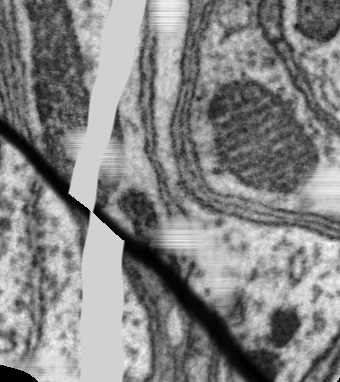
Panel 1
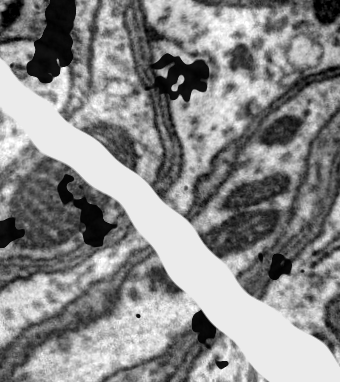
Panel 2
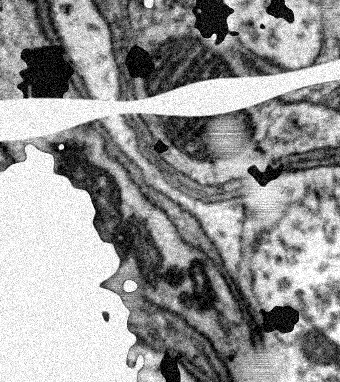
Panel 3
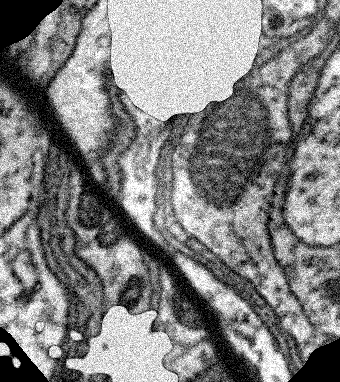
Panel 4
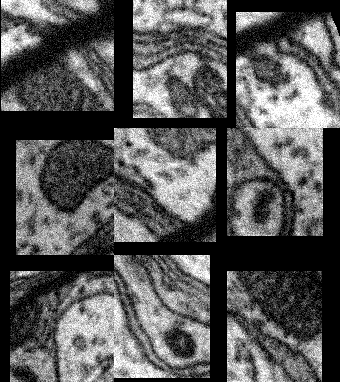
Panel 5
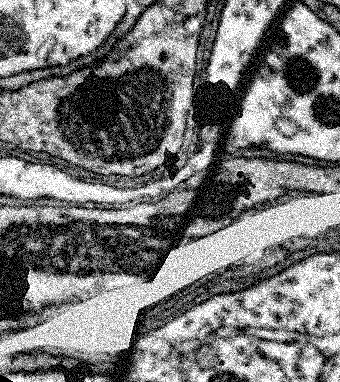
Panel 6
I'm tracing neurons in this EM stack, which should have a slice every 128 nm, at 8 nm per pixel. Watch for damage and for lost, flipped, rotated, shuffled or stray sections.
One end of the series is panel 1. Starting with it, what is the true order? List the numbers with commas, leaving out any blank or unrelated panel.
1, 6, 3, 2, 4, 5

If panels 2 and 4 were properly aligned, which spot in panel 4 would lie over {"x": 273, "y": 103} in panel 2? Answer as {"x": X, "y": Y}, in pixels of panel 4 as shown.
{"x": 159, "y": 292}

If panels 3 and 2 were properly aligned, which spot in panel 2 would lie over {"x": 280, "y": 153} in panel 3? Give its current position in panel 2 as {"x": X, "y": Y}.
{"x": 129, "y": 78}

